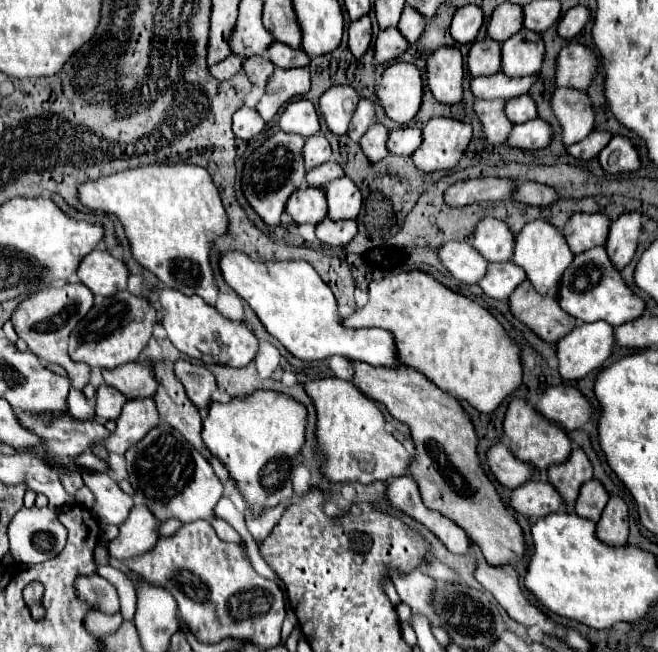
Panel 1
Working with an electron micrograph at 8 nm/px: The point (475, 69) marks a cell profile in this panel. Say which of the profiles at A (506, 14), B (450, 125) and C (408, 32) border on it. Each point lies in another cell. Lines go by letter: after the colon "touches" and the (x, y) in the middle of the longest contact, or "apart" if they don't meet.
A: touches (494, 39)
B: apart
C: apart

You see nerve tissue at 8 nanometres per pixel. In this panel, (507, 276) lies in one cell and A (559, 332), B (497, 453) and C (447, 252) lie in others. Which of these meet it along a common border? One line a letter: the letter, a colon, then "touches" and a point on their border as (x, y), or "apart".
A: touches (516, 288)
B: apart
C: touches (484, 273)

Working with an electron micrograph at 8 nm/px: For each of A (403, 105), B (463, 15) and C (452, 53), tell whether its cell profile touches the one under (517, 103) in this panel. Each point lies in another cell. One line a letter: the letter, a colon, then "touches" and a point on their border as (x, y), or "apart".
A: apart
B: apart
C: apart

